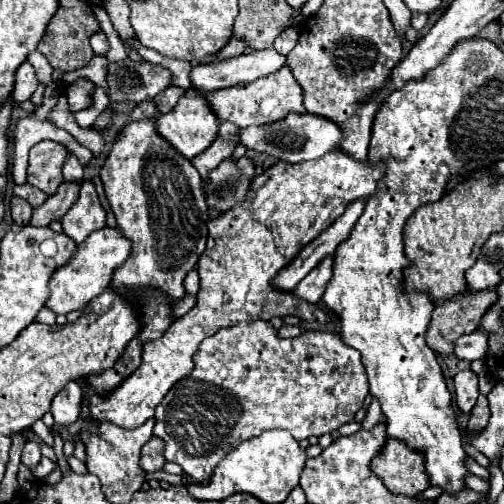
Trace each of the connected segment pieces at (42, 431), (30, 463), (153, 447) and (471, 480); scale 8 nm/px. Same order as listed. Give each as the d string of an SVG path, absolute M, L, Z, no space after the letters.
M39 419L39 421L35 421L35 425L33 425L33 431L35 431L35 435L45 443L45 445L49 445L49 447L53 447L53 435L51 435L51 431L43 425L43 421Z
M27 441L21 453L21 461L31 469L39 463L39 459L41 459L41 445L37 441Z
M149 439L145 445L143 445L143 451L141 451L141 461L139 465L143 467L143 471L159 471L163 465L165 465L165 459L163 459L163 441L159 439Z
M469 475L467 477L467 487L469 489L473 489L473 491L477 491L477 493L487 493L487 489L489 489L489 479L481 479L481 477L477 477L477 475Z

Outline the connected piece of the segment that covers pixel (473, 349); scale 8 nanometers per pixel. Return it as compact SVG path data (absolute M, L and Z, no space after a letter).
M477 329L469 335L463 335L463 339L459 337L455 343L455 355L463 361L475 361L475 359L483 359L487 355L487 347L489 347L489 337L485 331Z

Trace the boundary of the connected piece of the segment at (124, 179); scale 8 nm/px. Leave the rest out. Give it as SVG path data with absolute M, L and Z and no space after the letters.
M145 119L145 121L133 121L129 123L119 137L115 139L111 153L101 169L101 181L105 187L105 195L113 207L113 213L117 217L117 227L131 241L131 255L127 261L123 261L113 275L111 287L115 291L123 291L123 297L135 299L139 303L139 311L143 311L143 331L131 343L127 343L127 351L119 355L117 363L113 369L107 369L101 375L91 375L87 383L95 387L101 395L107 395L107 391L113 391L119 385L119 379L127 379L135 367L141 363L141 351L147 341L153 341L161 337L167 327L173 323L173 305L185 297L185 287L183 279L185 275L197 265L201 253L205 251L205 241L207 241L207 223L209 223L209 209L207 201L203 195L203 185L201 177L191 165L189 159L179 155L165 139L155 135L155 121Z

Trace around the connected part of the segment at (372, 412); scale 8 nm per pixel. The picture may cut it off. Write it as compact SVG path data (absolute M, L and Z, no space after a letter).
M375 398L372 401L373 402L371 402L369 406L365 419L361 422L362 428L367 430L373 428L377 423L384 420L380 403Z

